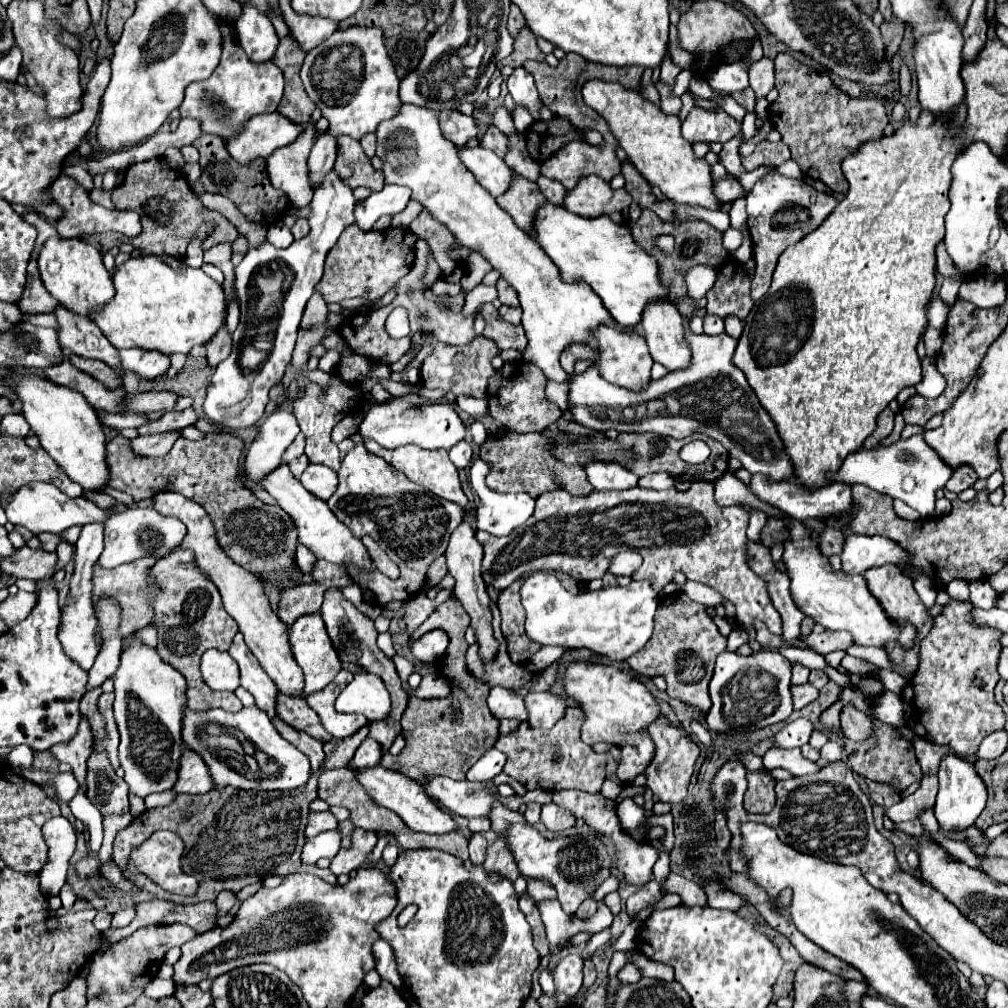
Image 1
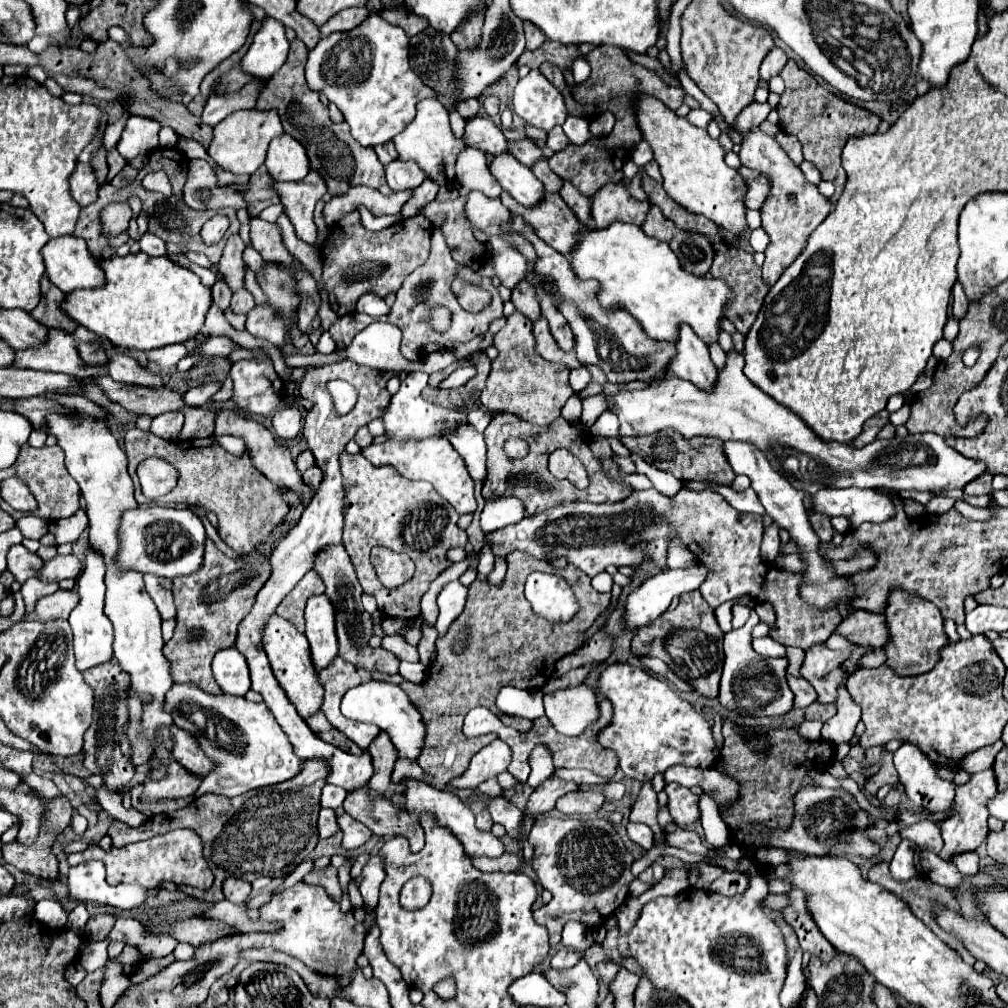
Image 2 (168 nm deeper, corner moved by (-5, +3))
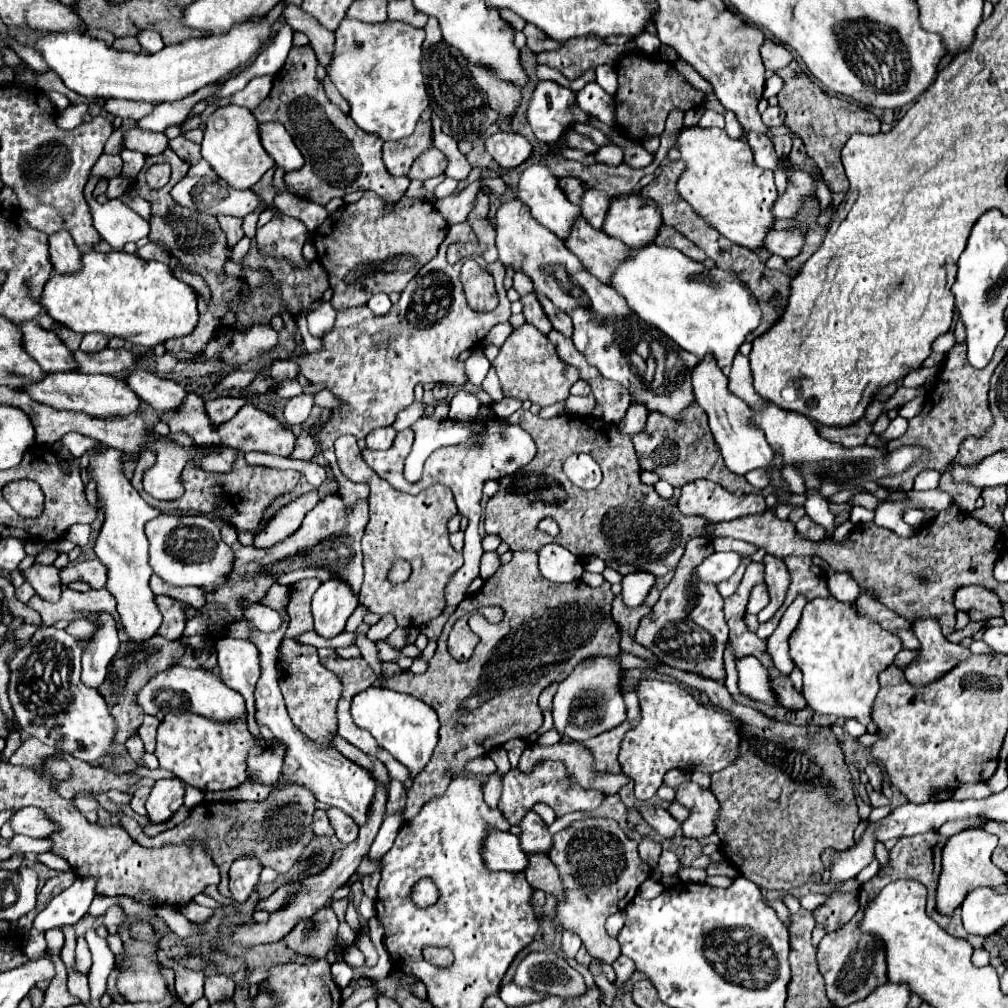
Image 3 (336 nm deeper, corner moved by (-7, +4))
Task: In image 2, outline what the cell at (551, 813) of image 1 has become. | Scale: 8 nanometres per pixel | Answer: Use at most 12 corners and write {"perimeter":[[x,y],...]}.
{"perimeter":[[583,791],[563,795],[555,809],[563,815],[591,815],[603,795]]}

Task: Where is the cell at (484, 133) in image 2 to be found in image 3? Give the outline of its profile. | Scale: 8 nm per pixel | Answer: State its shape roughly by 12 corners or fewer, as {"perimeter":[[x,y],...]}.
{"perimeter":[[493,134],[485,148],[507,170],[533,154],[527,138]]}

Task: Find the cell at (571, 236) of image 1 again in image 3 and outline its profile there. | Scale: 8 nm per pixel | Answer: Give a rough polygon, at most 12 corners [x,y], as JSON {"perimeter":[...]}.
{"perimeter":[[631,250],[611,286],[679,348],[731,366],[761,324],[735,272]]}

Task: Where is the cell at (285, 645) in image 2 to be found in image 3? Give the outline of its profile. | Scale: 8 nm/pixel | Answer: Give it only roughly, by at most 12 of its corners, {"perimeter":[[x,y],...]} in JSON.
{"perimeter":[[283,640],[279,686],[295,726],[337,736],[343,692],[315,646]]}

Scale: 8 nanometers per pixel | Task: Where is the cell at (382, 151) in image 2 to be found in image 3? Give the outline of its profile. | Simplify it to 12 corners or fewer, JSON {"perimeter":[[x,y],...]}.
{"perimeter":[[419,120],[403,140],[383,144],[391,176],[407,176],[433,146],[433,126]]}

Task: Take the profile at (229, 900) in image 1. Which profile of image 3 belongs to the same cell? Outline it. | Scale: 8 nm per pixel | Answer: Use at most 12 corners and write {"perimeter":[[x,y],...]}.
{"perimeter":[[241,856],[231,866],[229,890],[245,902],[259,882],[261,864]]}

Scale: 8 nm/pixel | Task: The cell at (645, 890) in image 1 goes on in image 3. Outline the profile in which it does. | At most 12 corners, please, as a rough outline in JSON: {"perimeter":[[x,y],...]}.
{"perimeter":[[643,838],[639,856],[653,870],[661,854],[661,842]]}

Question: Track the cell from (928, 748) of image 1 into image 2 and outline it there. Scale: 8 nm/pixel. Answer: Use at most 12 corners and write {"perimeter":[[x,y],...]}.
{"perimeter":[[1003,741],[977,749],[961,759],[959,769],[977,773],[993,767]]}

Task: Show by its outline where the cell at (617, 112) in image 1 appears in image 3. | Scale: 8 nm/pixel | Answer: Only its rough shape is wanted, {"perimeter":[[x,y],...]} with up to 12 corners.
{"perimeter":[[683,128],[681,198],[731,242],[761,250],[773,172],[745,140]]}

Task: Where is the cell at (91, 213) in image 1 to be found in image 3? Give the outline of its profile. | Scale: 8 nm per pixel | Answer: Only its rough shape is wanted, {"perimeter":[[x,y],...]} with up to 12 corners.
{"perimeter":[[101,154],[93,166],[97,176],[119,176],[121,156]]}

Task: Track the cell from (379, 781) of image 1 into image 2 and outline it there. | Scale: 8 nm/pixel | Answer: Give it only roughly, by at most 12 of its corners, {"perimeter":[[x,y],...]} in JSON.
{"perimeter":[[403,779],[407,811],[429,813],[467,855],[499,857],[493,833],[475,827],[471,809],[453,793]]}

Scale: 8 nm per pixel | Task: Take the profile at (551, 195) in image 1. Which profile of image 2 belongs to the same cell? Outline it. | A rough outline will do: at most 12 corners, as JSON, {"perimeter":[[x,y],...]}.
{"perimeter":[[563,181],[559,195],[581,223],[589,223],[589,197]]}

